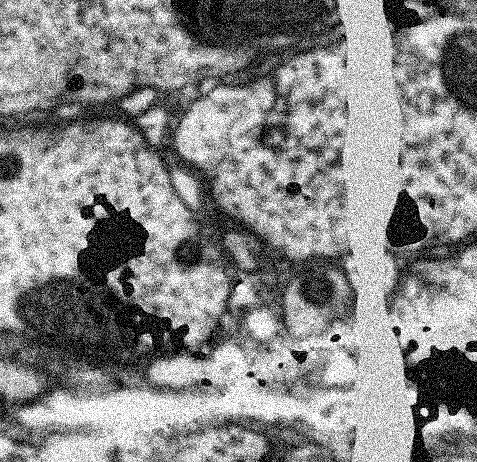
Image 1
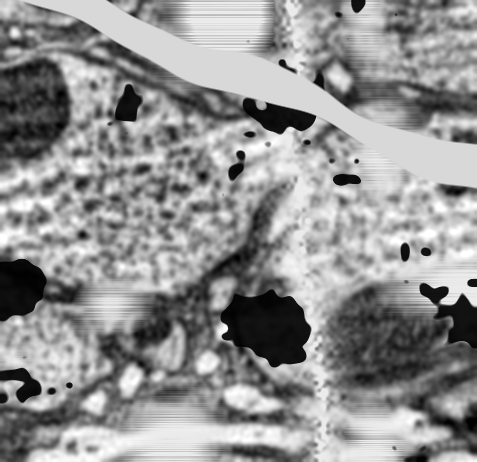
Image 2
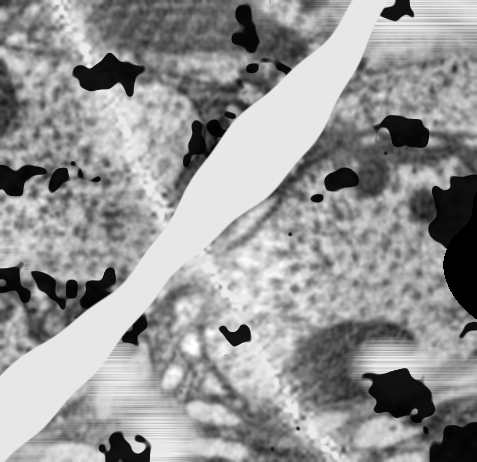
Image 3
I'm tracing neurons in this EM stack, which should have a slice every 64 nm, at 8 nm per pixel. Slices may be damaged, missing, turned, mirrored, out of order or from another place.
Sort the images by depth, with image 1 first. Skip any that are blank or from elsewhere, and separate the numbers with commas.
1, 2, 3

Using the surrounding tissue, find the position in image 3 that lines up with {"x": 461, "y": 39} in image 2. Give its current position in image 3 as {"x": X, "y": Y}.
{"x": 407, "y": 73}

